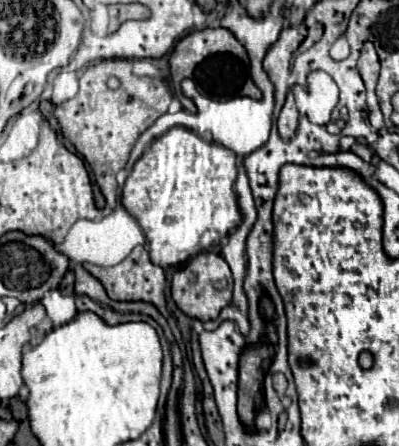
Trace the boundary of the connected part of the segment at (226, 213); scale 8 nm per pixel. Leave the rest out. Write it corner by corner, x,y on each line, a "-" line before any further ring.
171,127
153,139
149,149
133,165
121,191
121,203
139,221
155,265
165,269
185,263
205,249
201,237
207,231
225,237
241,223
233,191
235,177
235,153
223,145
203,141
187,127

